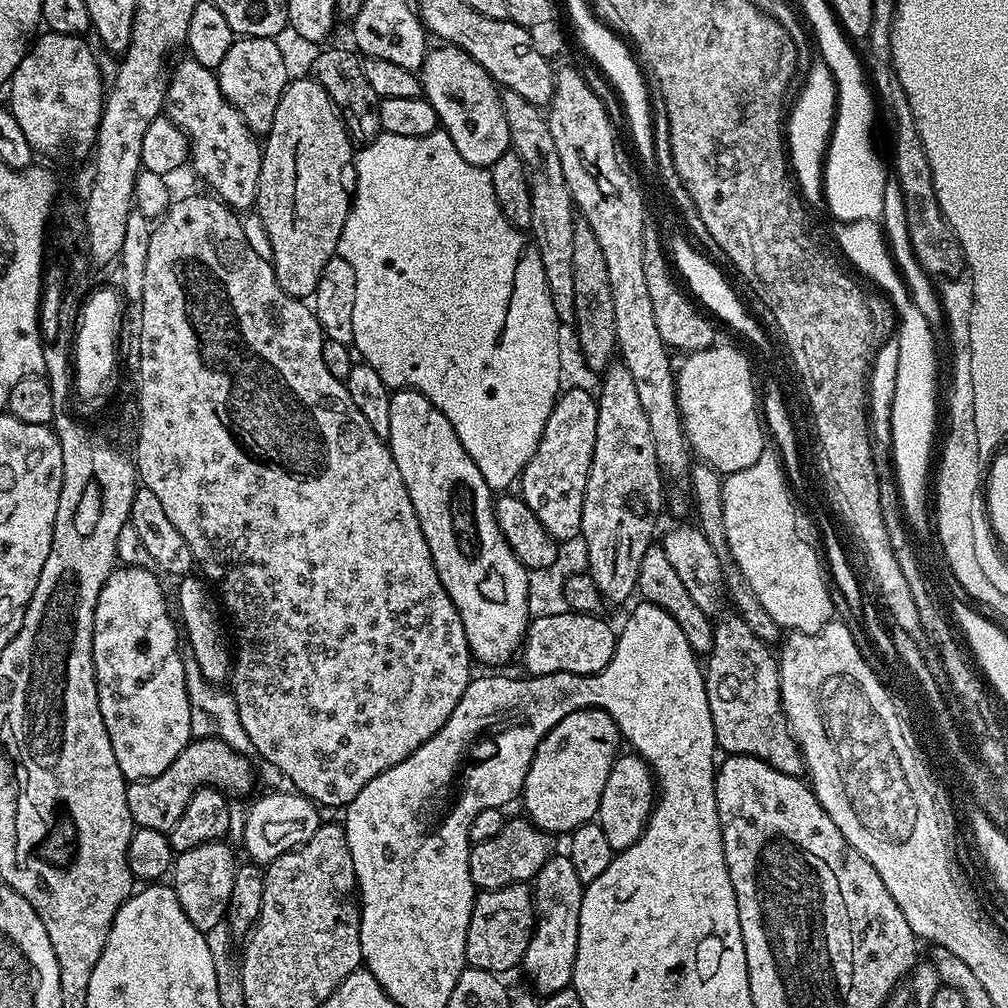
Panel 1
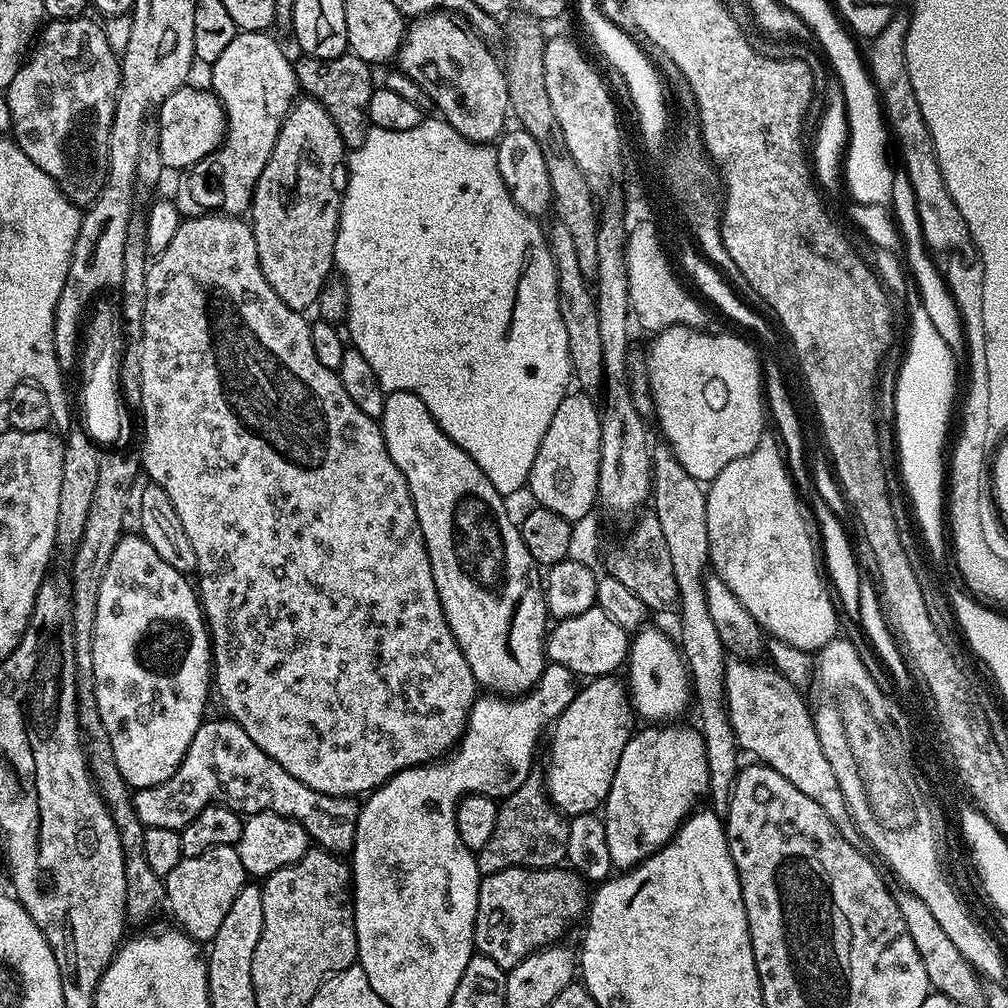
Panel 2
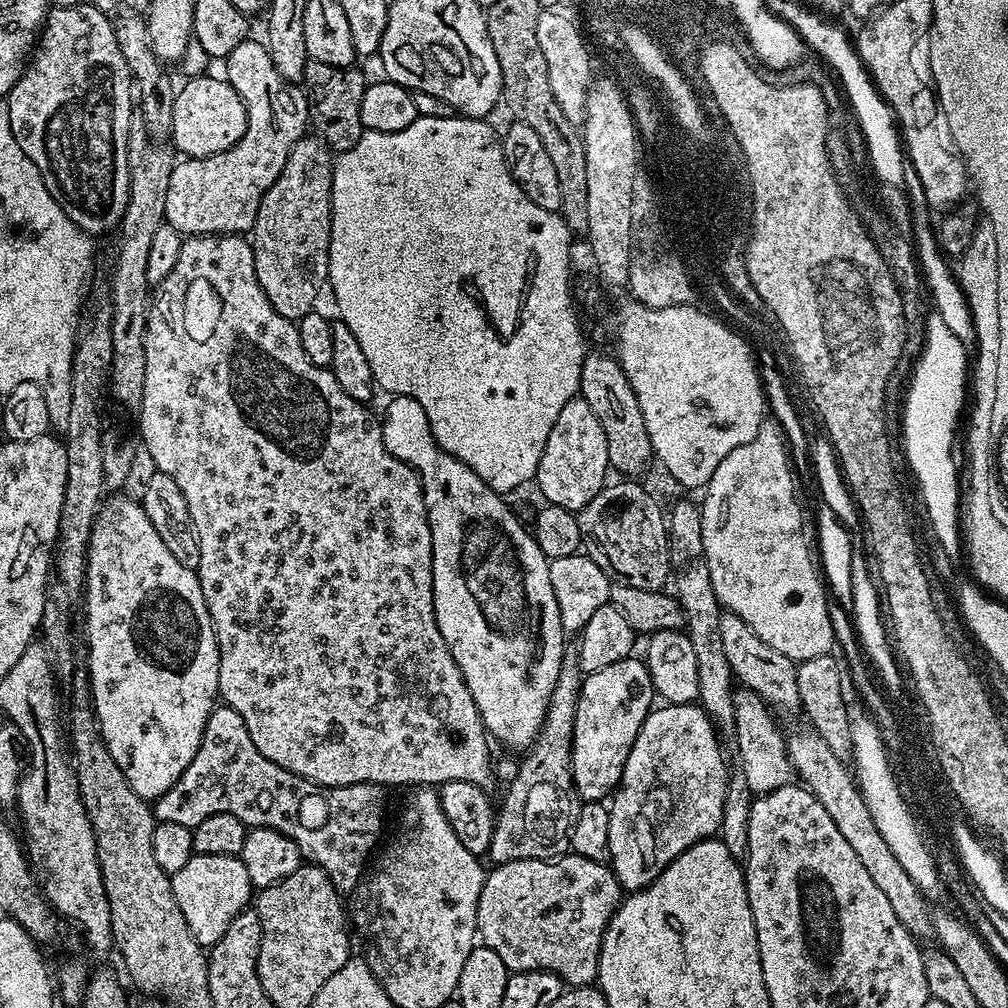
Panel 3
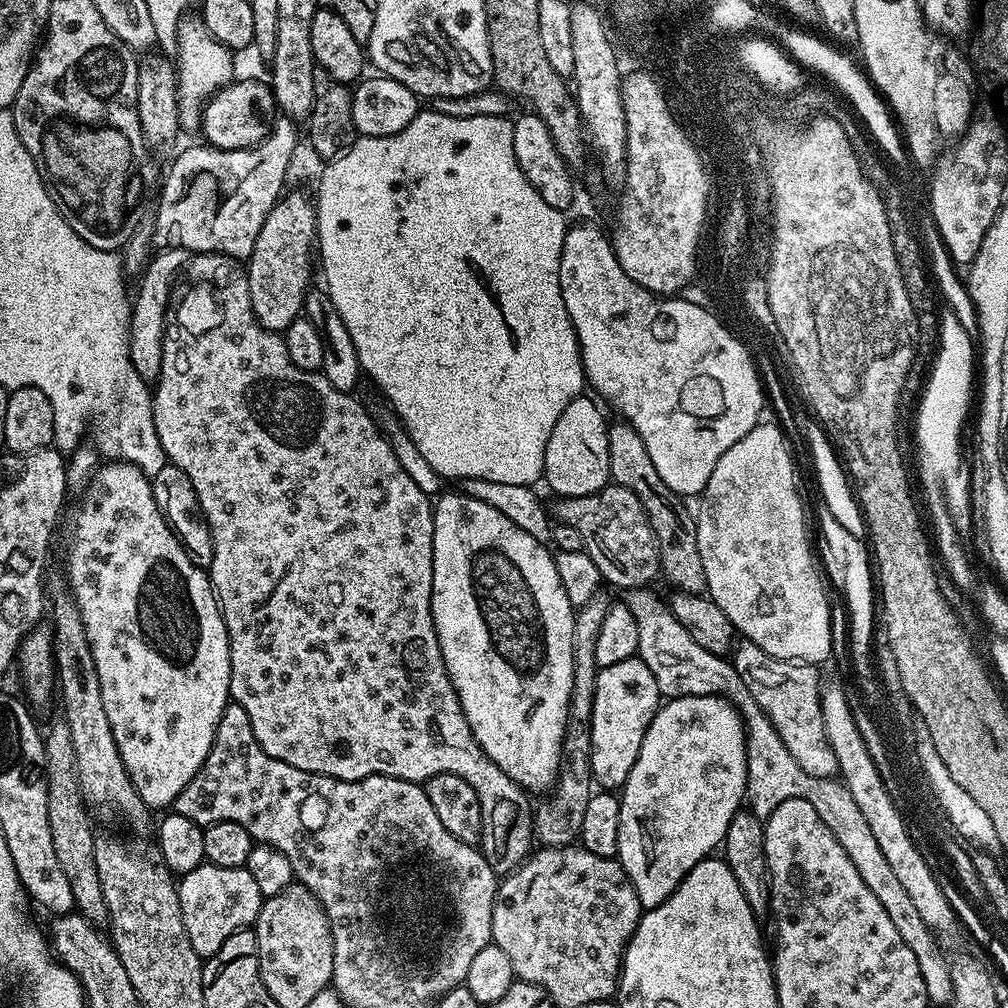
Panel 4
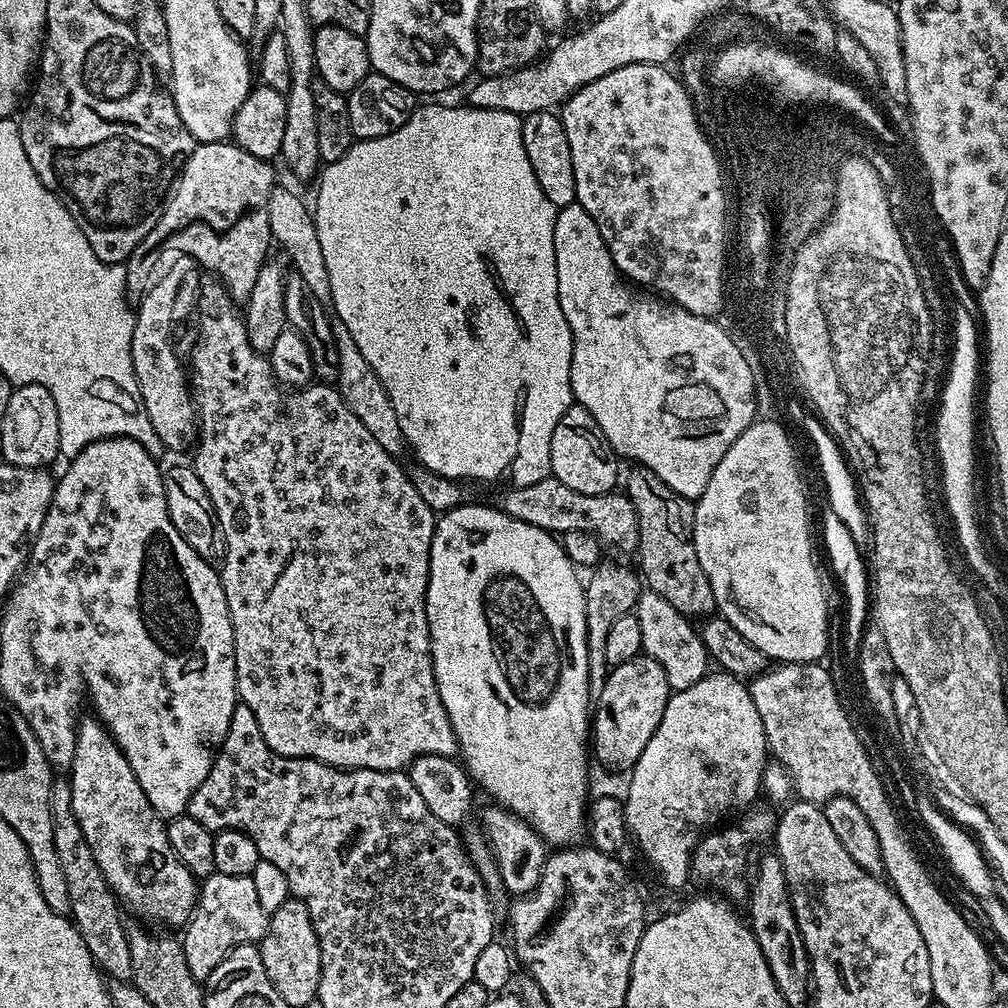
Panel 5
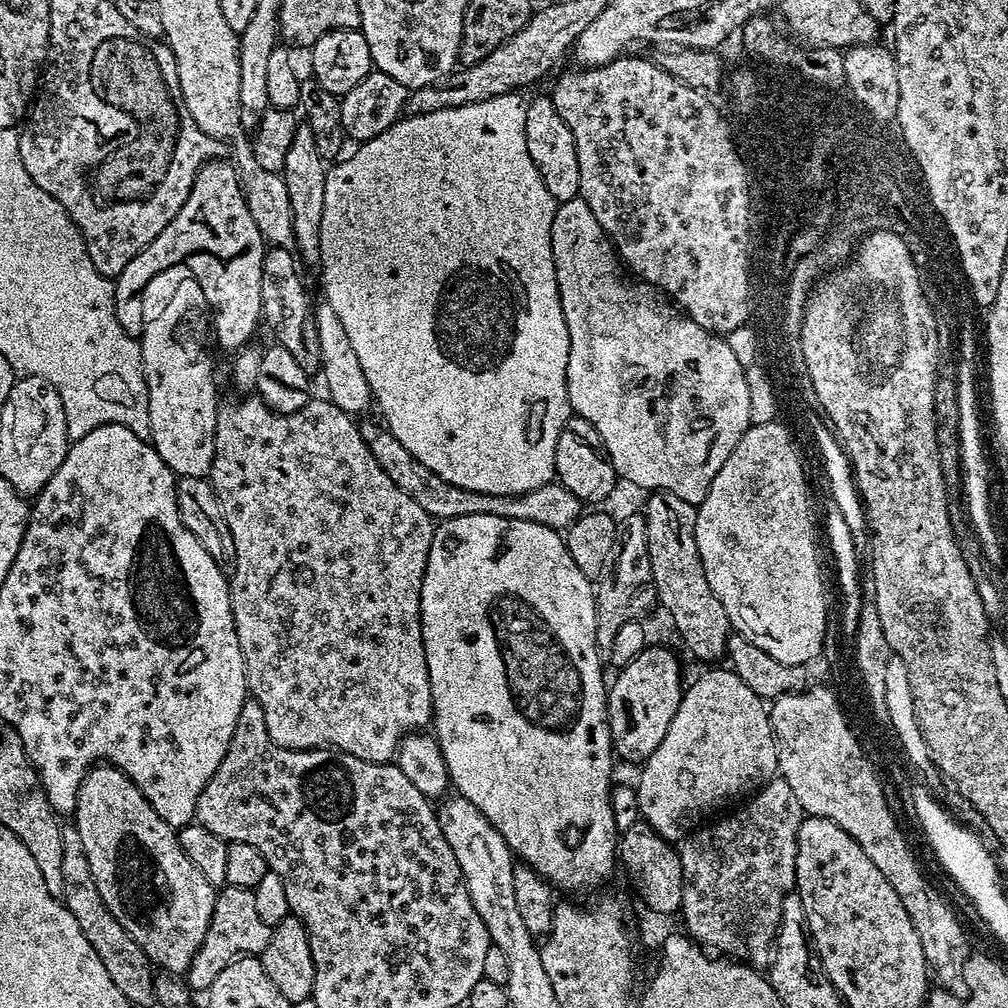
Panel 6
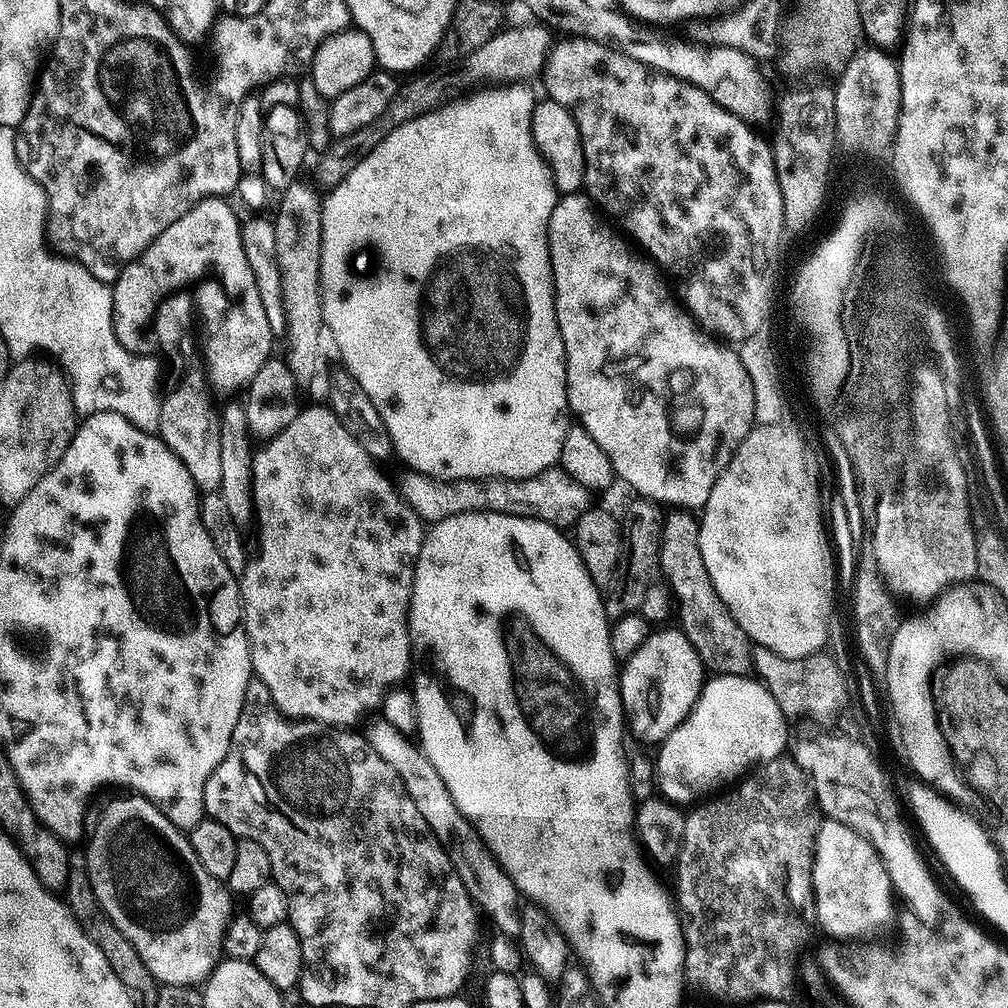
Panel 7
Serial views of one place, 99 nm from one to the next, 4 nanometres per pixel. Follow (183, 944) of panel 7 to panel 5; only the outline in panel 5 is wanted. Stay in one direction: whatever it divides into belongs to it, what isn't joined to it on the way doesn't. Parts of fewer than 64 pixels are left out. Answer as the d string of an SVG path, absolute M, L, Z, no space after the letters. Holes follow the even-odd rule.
M89 714L85 720L83 717L76 725L70 783L74 818L78 818L78 826L82 826L82 834L86 834L86 843L90 846L90 854L94 854L94 862L98 862L98 870L102 870L117 901L127 911L129 908L137 916L133 916L137 921L147 922L152 926L165 924L168 927L165 929L168 930L183 929L196 908L197 877L192 876L190 870L182 866L178 854L174 854L174 846L170 846L168 826L164 817L157 814L154 806L150 806L150 798L142 794L142 786L138 786L138 778L130 762L126 762L122 750L116 745L116 739L95 715Z

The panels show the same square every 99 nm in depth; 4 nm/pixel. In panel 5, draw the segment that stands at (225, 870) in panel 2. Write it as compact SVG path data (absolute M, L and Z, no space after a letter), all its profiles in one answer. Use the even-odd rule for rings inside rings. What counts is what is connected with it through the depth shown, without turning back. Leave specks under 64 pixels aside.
M215 871L211 876L203 877L198 888L196 908L182 929L186 966L190 966L190 974L194 974L196 980L206 982L210 974L214 974L218 962L222 962L230 950L243 944L259 945L268 929L269 915L258 903L258 894L251 876Z

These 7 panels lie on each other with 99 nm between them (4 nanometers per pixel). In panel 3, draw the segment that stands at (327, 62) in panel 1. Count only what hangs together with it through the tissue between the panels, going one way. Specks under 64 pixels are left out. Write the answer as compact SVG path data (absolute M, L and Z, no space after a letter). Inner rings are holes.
M308 60L304 71L303 87L308 98L308 114L315 135L339 154L358 146L365 128L362 126L362 94L369 81L359 72L359 67L339 68L326 66L326 62Z

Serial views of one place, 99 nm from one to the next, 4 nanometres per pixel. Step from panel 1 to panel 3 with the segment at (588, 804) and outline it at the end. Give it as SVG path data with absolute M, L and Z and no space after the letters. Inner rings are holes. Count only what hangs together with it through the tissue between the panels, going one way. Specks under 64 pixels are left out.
M635 655L627 656L622 662L589 672L582 682L572 739L572 781L581 801L604 802L615 793L634 738L654 707L648 666L643 659L636 659Z

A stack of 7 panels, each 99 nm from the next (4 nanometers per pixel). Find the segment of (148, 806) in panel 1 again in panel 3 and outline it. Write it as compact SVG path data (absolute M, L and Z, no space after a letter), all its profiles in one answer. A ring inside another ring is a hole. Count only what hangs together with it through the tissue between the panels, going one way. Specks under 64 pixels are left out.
M217 706L208 716L198 754L194 754L190 766L186 766L182 778L178 778L178 782L174 782L166 794L155 800L154 815L159 822L174 822L178 826L194 829L202 822L202 818L210 818L210 814L234 814L234 818L248 825L249 829L278 830L295 842L307 863L317 864L326 870L330 882L334 882L337 890L348 894L355 890L359 880L361 883L366 865L377 847L376 839L384 828L384 792L385 789L378 784L324 788L321 784L294 775L260 753L258 746L254 746L254 738L250 738L250 730L246 730L246 722L242 722L238 715L238 710Z

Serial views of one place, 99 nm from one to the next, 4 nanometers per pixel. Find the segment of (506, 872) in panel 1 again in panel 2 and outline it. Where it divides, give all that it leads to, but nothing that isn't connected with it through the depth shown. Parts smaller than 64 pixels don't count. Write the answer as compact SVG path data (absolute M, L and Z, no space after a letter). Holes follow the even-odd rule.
M528 776L518 790L499 801L494 834L490 834L490 842L476 856L476 864L484 876L507 868L554 868L565 863L568 820L548 799L545 781L538 776Z

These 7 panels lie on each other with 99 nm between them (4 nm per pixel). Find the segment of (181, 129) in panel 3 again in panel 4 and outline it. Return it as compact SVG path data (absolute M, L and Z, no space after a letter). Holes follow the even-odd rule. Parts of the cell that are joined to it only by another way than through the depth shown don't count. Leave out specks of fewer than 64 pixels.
M240 80L225 85L224 88L209 97L203 106L200 128L209 145L222 150L242 150L253 148L267 138L277 119L278 105L272 96L272 89L267 83L259 84L256 80Z

